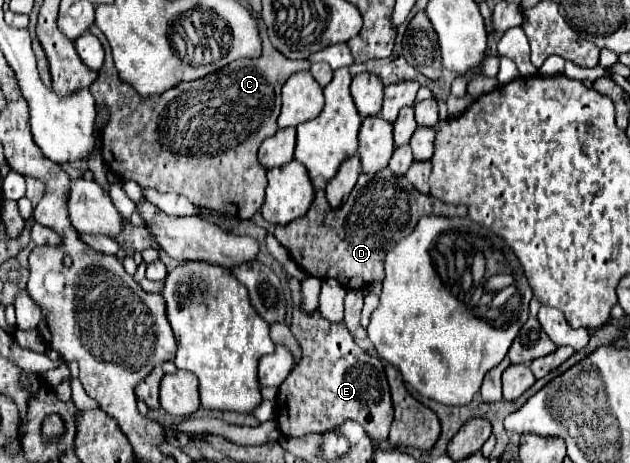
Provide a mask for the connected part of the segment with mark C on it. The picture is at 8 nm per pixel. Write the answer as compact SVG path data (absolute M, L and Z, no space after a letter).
M258 22L262 28L262 44L264 52L260 58L246 58L236 60L218 72L212 72L204 78L192 82L180 82L174 88L166 90L158 96L142 98L132 86L120 80L110 46L103 33L96 27L90 26L88 32L95 35L104 46L106 58L104 66L98 72L98 80L90 86L92 96L96 98L96 106L104 106L110 112L110 122L102 132L104 142L104 164L106 168L122 180L134 180L140 186L154 188L158 192L176 192L186 196L194 206L206 206L226 218L240 218L248 220L254 212L260 210L264 202L264 188L266 188L266 170L262 170L258 162L258 146L264 138L276 134L278 130L278 114L280 114L280 90L284 82L300 72L308 70L308 60L288 60L284 54L272 48L264 22Z

